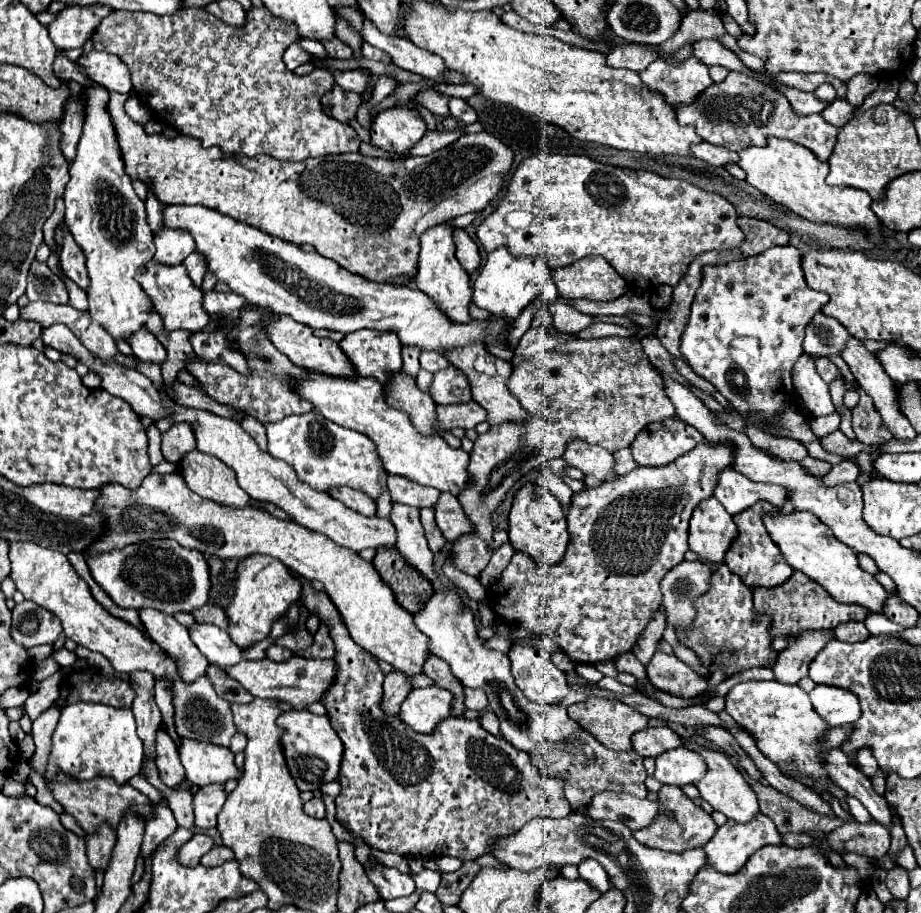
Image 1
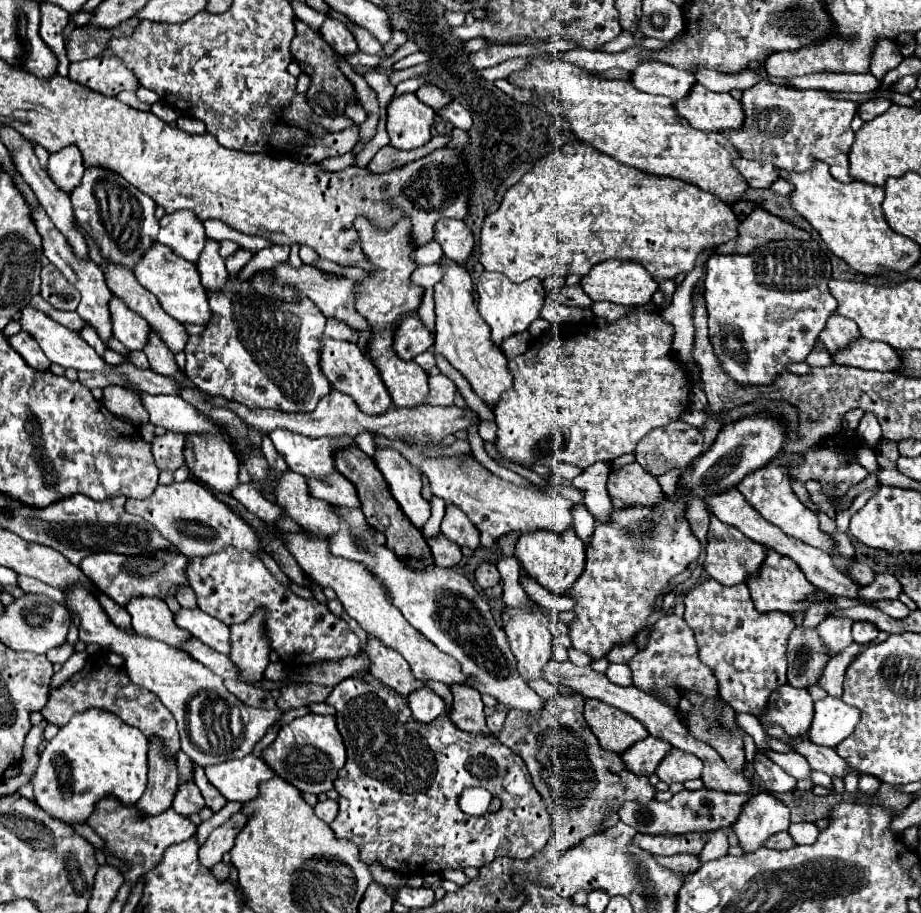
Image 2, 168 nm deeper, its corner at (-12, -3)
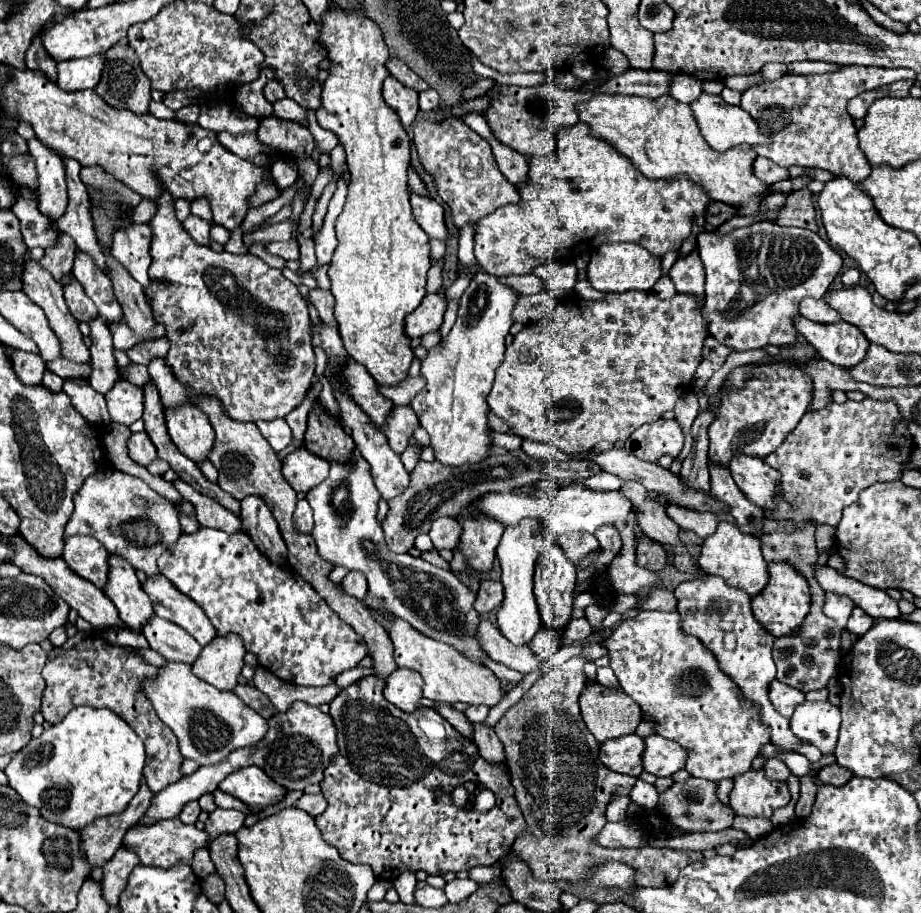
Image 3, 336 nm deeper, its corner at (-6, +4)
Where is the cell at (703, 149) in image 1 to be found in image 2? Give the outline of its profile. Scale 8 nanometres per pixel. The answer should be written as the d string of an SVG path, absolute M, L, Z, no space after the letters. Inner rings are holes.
M738 159L736 167L738 167L740 175L748 181L748 185L756 187L756 189L768 189L774 181L780 179L780 175L778 175L776 167L772 167L772 163Z

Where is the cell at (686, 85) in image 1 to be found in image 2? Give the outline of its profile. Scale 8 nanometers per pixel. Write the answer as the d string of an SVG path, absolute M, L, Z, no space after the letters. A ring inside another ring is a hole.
M698 85L688 99L676 103L680 115L700 131L732 131L744 127L744 109L730 93L714 93Z

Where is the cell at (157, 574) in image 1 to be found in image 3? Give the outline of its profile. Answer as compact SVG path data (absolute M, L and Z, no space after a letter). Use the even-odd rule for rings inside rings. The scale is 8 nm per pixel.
M70 536L66 540L62 558L82 578L104 590L110 572L110 554L102 544L90 536Z

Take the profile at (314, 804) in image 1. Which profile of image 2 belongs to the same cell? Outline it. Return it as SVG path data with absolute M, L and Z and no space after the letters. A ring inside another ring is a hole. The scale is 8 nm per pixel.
M326 799L326 801L320 801L314 805L314 813L316 817L320 817L324 823L332 823L336 813L338 813L338 803L332 801L332 799Z

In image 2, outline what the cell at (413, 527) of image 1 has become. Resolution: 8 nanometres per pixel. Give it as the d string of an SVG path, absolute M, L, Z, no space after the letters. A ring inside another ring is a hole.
M376 447L374 463L384 475L392 497L398 501L404 515L416 529L422 529L430 517L430 503L420 495L422 479L420 471L414 469L402 453L392 447Z

